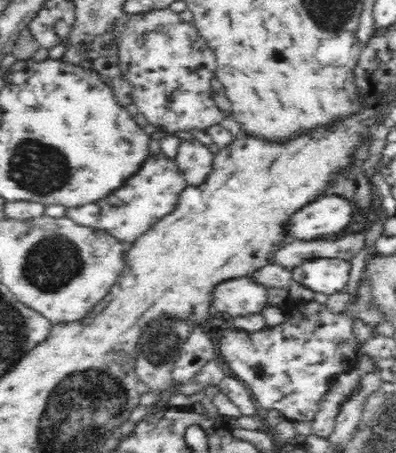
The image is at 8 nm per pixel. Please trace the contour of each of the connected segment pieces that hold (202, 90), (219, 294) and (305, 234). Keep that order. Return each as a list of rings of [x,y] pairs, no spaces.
[[[169,8],[129,15],[118,46],[120,70],[134,86],[132,100],[146,116],[145,123],[175,134],[193,129],[205,132],[225,118],[224,111],[210,97],[210,80],[216,70],[215,54],[192,22],[182,20]]]
[[[236,278],[216,288],[216,300],[212,306],[218,312],[226,312],[234,318],[262,312],[270,306],[267,288],[252,278]]]
[[[338,195],[324,196],[296,212],[292,232],[288,234],[296,236],[294,240],[311,241],[341,233],[355,213],[356,207],[352,201]]]

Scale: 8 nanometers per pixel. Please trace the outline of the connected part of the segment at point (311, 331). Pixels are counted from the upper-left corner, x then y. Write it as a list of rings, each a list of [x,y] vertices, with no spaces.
[[[306,301],[293,306],[293,314],[286,318],[284,323],[256,332],[246,332],[230,328],[222,336],[218,336],[219,354],[228,368],[242,380],[251,390],[254,398],[263,409],[279,411],[286,419],[312,422],[320,412],[322,402],[335,386],[338,376],[355,367],[357,338],[353,326],[354,319],[345,312],[330,312],[325,304],[315,301]]]

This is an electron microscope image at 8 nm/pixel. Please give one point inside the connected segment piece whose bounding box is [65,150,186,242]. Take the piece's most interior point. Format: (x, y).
(145, 197)

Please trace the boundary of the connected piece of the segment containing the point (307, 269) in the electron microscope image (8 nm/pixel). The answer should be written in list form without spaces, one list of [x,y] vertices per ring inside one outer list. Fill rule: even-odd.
[[[312,257],[291,272],[296,282],[314,292],[328,295],[345,290],[351,264],[341,258]]]

